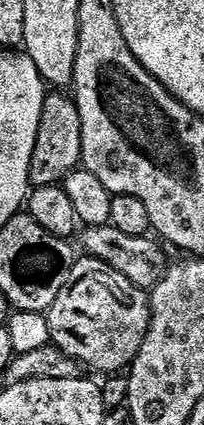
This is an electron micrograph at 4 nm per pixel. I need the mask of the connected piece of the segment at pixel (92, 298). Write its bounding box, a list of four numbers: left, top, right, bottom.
[49,256,151,371]

